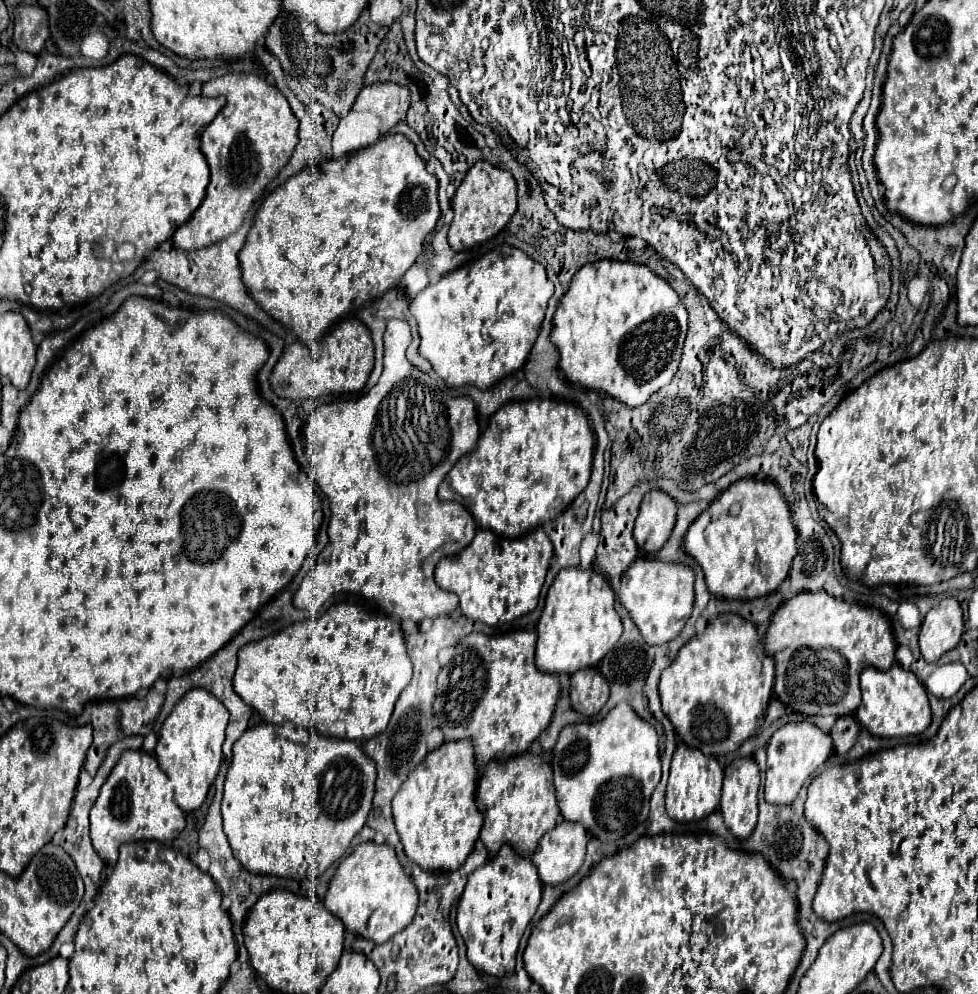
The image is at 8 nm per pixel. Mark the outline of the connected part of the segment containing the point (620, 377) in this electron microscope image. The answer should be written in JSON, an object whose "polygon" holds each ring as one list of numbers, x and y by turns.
{"polygon":[[593,261,593,263,587,263,581,271,577,271,577,275,573,277,571,281,571,287,569,291,563,295,563,299,559,301,557,305,557,311,555,311,555,317,553,317,553,331,551,331,551,343,557,347,559,351,559,369,569,375,569,381,571,383,579,383,587,389,595,389,595,391,603,391,603,393,609,393,611,397,619,399,621,403,625,405,631,405,631,407,637,407,637,405,643,405,657,389,665,387,673,375,677,373,677,365,679,365,679,359,681,359,681,349,683,349,683,341,685,341,685,333,687,333,687,311,679,299,679,295,675,293,675,289,665,281,661,279,657,273,653,273,649,267,645,265,637,265,637,263,621,263,621,261]]}

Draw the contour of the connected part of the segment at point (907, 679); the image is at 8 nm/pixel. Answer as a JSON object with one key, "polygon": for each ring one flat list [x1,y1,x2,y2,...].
{"polygon":[[897,663,889,671,877,671,875,667,867,667,861,673,861,691,863,701,857,709,857,719,875,737,917,735,923,733,931,723,931,709,925,685,919,683,919,679,911,671,905,671]]}

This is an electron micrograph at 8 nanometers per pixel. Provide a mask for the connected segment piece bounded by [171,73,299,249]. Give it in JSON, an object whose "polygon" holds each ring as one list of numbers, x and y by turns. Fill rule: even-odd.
{"polygon":[[229,73,203,85,205,97,225,97,225,107,201,135,201,151,211,169,207,195,191,219,171,237,175,247,201,249,237,231,249,207,291,157,297,145,297,117,287,99,257,73]]}

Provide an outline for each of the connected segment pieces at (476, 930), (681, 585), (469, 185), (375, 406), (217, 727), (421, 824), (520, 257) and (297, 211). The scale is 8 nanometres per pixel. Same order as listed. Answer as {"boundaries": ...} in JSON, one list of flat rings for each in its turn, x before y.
{"boundaries":[[[503,845,499,849,499,853,489,859,489,863,477,867,477,871,473,871,469,875,465,891,463,891,463,895,459,899,459,907,457,907,457,927,467,945,467,959,469,959,469,963,473,963,473,967,477,967,479,971,485,971,487,975,493,975,493,977,505,977,505,975,513,973,519,941,541,903,541,893,543,893,543,883,537,877,537,869,533,867,533,863,529,859,521,857,509,845]],[[639,557,629,571,621,575,619,601,629,611,643,639,649,645,661,645,675,639,685,627,693,611,693,583,695,575,691,567,659,561,655,557]],[[477,161,465,175,463,183,459,185,453,201,455,217,449,225,449,245,453,251,465,251,473,245,479,245,491,237,495,237,513,217,517,209,517,187,515,179,509,171,497,169,487,161]],[[391,319,383,341,387,359,377,385,357,401,333,401,317,407,307,423,307,439,319,447,319,453,310,454,309,460,317,471,319,487,331,503,331,523,327,529,329,545,317,557,313,573,295,591,293,605,319,611,333,593,349,591,375,601,387,615,419,623,425,617,449,615,459,603,457,595,437,587,433,569,441,557,455,555,471,543,477,523,459,503,439,501,437,487,453,469,453,463,477,445,479,425,469,395,447,395,427,373,417,371,407,361,405,351,411,343,407,321]],[[191,689,171,711,159,731,159,743,155,747,155,759,165,775,175,787,175,801,183,811,193,811,201,807,207,797,211,783,223,761,221,745,225,739,225,729,229,721,229,711,225,705,205,689]],[[469,739,445,741,425,755,393,797,393,819,409,861,425,871,455,871,463,865,483,825,483,813,475,803,475,789,477,763]],[[501,245,443,275,437,283,427,285,411,303,411,313,417,319,421,345,419,353,431,361,435,373,451,387,473,383,479,389,489,389,513,371,521,369,537,341,547,301,553,295,553,283,545,275,545,267,531,259,521,249]],[[383,135,353,153,329,161,325,167,303,167,265,197,239,253,249,295,305,343,317,343,333,323,349,313,353,301,356,305,360,299,369,302,393,289,423,253,425,237,441,215,437,177,427,171,425,161,405,135]]]}

